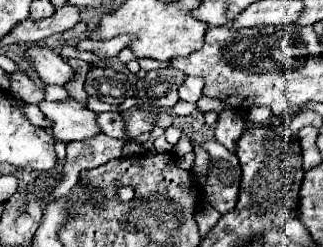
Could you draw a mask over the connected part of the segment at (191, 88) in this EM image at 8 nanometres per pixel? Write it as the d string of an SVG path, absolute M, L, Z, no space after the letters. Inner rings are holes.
M187 77L183 87L179 87L179 97L183 101L195 103L203 95L201 91L203 91L203 79L199 79L199 77Z

